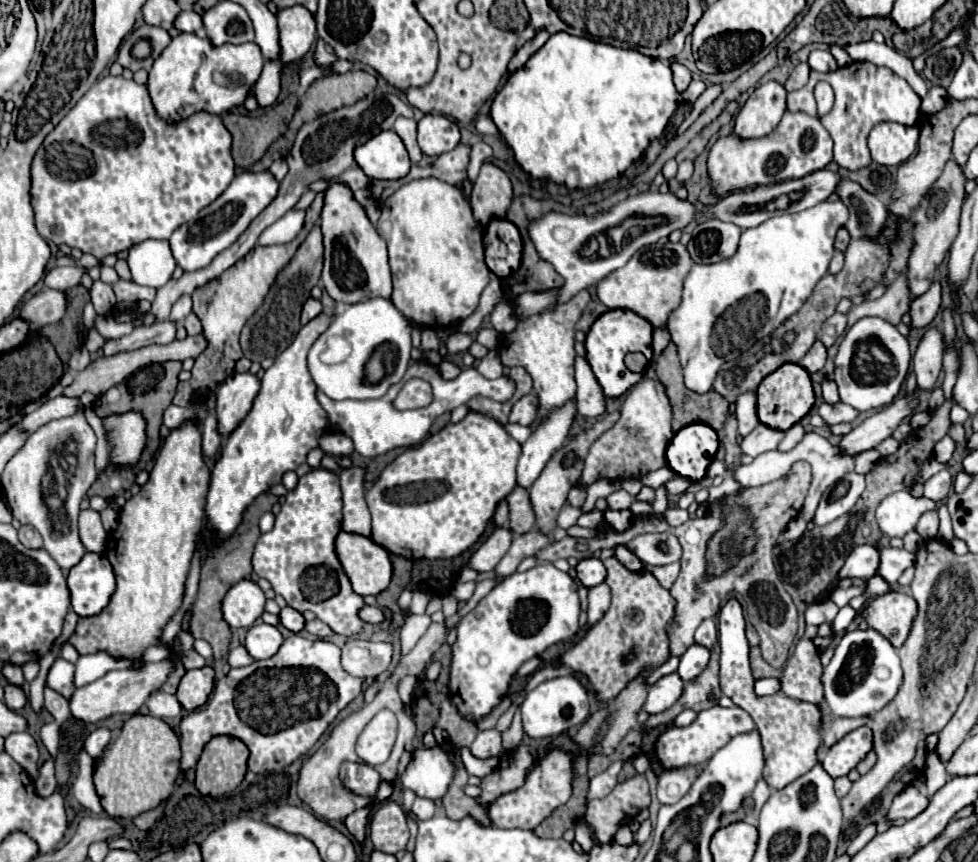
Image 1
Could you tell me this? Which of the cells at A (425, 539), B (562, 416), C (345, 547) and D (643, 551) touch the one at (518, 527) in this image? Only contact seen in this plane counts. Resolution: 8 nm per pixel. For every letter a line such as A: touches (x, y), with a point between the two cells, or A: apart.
A: touches (510, 491)
B: touches (522, 487)
C: apart
D: apart

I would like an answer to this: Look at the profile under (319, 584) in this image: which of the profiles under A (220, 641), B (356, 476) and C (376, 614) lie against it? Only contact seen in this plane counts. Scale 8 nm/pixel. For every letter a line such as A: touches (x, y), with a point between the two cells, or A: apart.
A: touches (252, 554)
B: touches (342, 501)
C: touches (360, 613)

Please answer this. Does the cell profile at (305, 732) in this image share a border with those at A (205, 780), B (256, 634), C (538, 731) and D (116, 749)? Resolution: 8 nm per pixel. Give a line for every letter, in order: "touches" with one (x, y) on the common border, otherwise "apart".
A: touches (233, 737)
B: touches (272, 655)
C: apart
D: touches (179, 760)

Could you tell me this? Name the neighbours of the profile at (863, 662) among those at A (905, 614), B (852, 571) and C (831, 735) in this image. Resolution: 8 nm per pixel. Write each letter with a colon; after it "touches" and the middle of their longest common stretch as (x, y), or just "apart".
A: touches (883, 637)
B: apart
C: touches (851, 716)

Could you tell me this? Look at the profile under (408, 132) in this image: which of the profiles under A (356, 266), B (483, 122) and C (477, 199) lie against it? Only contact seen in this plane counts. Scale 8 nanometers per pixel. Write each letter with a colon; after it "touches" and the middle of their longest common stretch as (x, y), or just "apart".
A: apart
B: apart
C: apart

